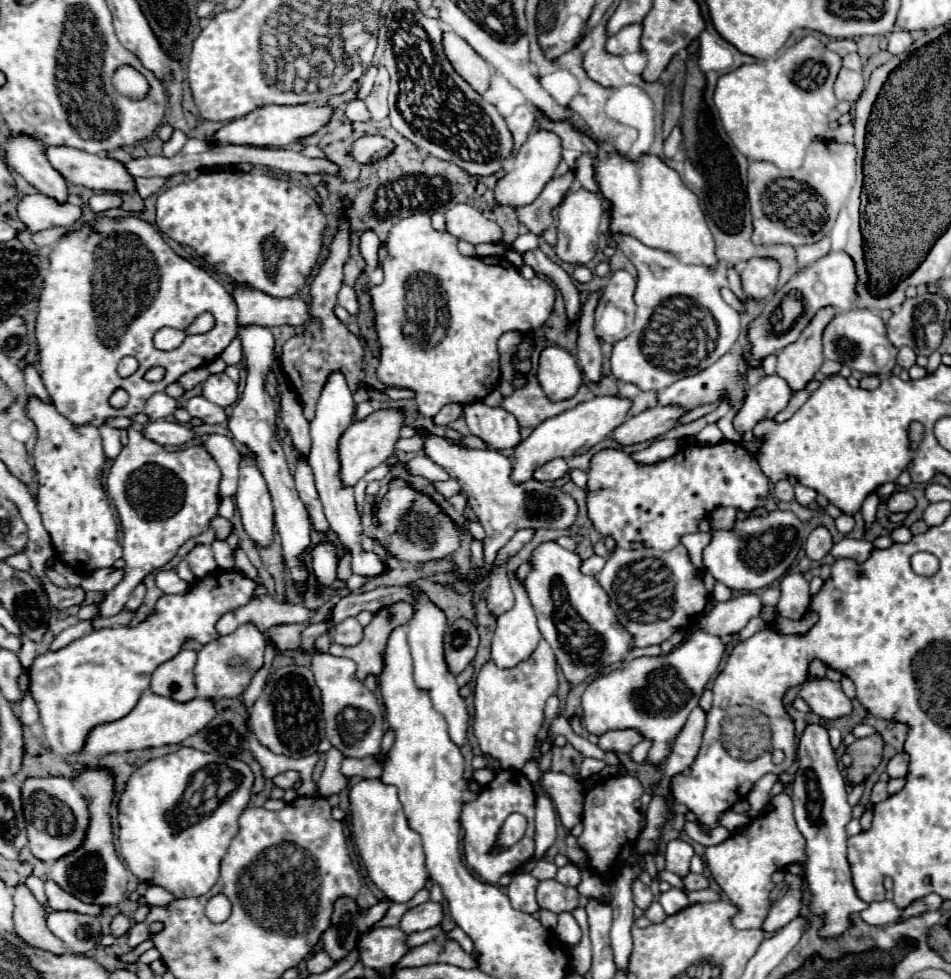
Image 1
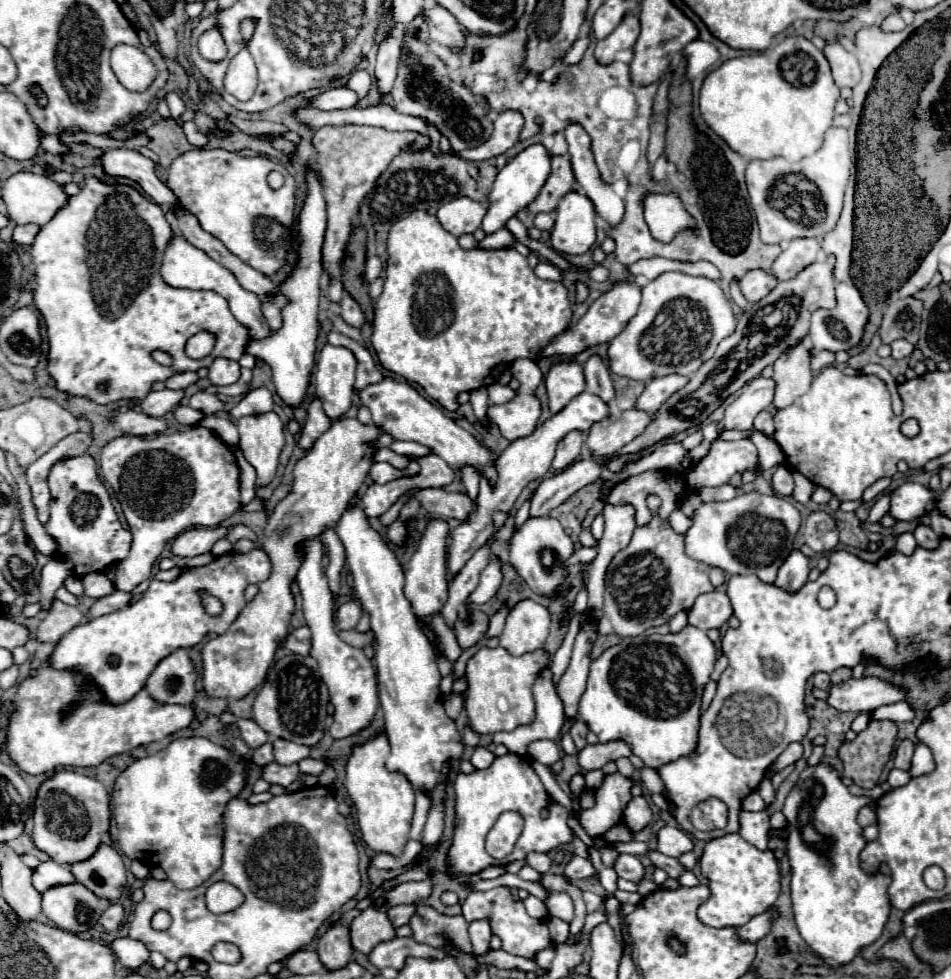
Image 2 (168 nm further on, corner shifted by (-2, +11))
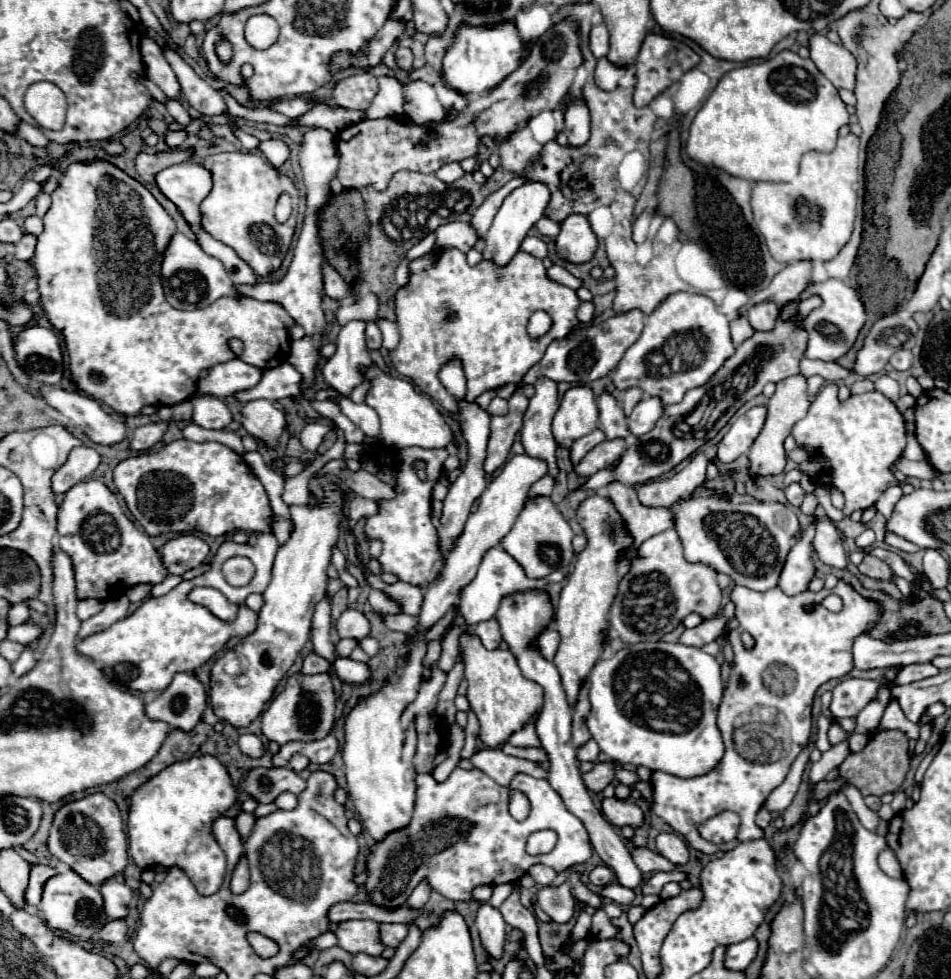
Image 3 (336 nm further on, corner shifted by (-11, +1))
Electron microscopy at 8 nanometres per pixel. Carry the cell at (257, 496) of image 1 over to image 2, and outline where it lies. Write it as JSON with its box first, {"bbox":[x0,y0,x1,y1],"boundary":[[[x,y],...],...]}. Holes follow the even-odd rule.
{"bbox":[237,411,285,485],"boundary":[[[269,411],[269,413],[261,413],[261,415],[241,417],[237,421],[237,427],[239,427],[239,435],[241,435],[239,447],[241,447],[243,455],[245,455],[245,459],[257,469],[257,485],[269,483],[275,477],[277,459],[279,459],[279,453],[281,453],[281,449],[285,445],[283,423],[281,423],[279,415],[275,411]]]}

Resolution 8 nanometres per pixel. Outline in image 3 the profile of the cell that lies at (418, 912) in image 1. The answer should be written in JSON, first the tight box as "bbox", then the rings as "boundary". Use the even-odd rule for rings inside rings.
{"bbox":[382,923,408,947],"boundary":[[[382,923],[382,943],[386,947],[398,947],[408,935],[408,925],[402,923]]]}

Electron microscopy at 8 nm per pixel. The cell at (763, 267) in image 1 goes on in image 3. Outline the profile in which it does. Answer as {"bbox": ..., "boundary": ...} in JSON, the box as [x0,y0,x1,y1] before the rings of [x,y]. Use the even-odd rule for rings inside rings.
{"bbox":[748,301,780,331],"boundary":[[[762,301],[762,303],[756,303],[748,309],[748,321],[754,329],[758,331],[768,331],[770,327],[774,327],[774,321],[780,313],[780,307],[772,301]]]}

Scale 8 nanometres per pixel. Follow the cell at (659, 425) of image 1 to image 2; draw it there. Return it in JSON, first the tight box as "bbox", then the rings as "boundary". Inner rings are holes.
{"bbox":[585,409,653,455],"boundary":[[[637,409],[615,411],[589,429],[585,449],[589,455],[611,455],[633,441],[651,423],[651,419],[653,415]]]}

